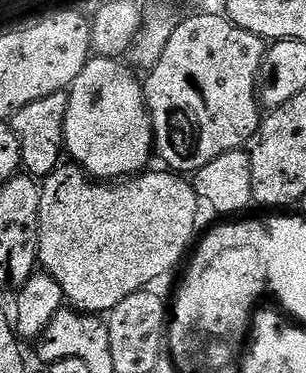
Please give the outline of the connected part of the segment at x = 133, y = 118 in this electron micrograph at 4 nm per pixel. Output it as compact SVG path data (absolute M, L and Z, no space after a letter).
M90 56L89 62L83 67L83 71L73 81L71 88L68 90L69 106L67 107L67 119L65 120L65 153L70 157L72 164L80 166L89 174L90 177L101 183L117 183L122 179L132 179L148 170L149 156L154 156L155 150L153 147L153 124L149 118L149 108L145 105L145 91L142 82L137 81L137 77L129 69L124 69L121 66L120 60L112 57Z

